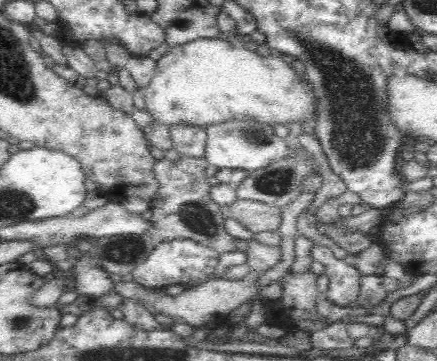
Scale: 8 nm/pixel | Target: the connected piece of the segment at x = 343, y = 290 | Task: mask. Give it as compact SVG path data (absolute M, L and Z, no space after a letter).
M314 244L312 259L325 266L325 272L331 277L326 292L328 300L338 306L354 305L359 296L360 272L346 261L336 259L332 250L326 246Z

